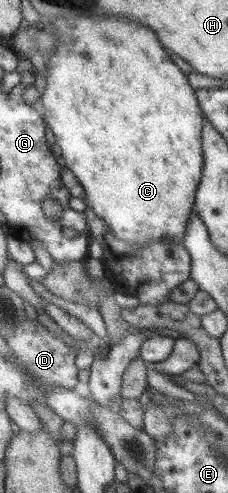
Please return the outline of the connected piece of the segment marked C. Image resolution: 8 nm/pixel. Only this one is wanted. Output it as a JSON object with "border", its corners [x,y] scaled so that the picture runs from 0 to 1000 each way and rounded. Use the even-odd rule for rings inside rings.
{"border":[[[408,32],[408,37],[250,34],[232,39],[232,53],[246,61],[250,87],[241,87],[241,112],[206,122],[206,172],[193,189],[175,195],[180,211],[197,225],[197,245],[224,260],[246,290],[268,298],[285,337],[333,355],[338,365],[373,383],[377,422],[395,422],[456,454],[474,454],[474,462],[491,467],[509,483],[544,487],[557,495],[645,499],[702,487],[746,487],[768,495],[798,495],[860,408],[860,389],[882,373],[895,335],[890,227],[811,146],[741,118],[741,110],[697,89],[689,73],[671,65],[654,65],[645,57],[618,57],[610,49],[539,45],[513,37],[417,37]]]}

